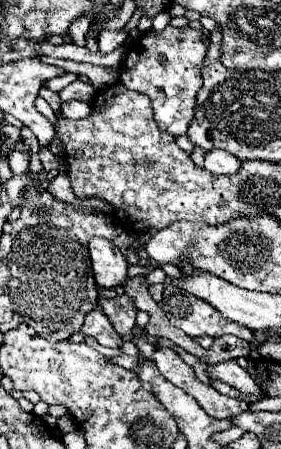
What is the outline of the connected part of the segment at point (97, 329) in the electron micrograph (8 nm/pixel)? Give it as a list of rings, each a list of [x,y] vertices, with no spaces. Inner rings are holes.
[[[94,309],[86,315],[82,333],[94,337],[100,345],[110,347],[110,349],[120,349],[120,345],[122,345],[122,339],[120,339],[120,335],[116,335],[110,319],[104,317],[102,311],[98,311],[98,309]]]

